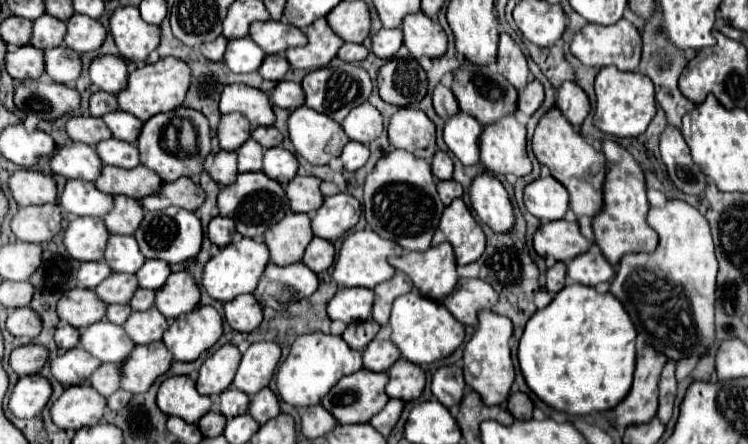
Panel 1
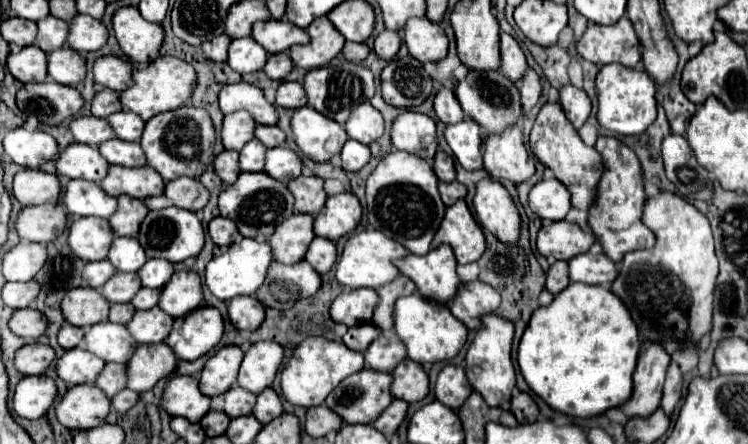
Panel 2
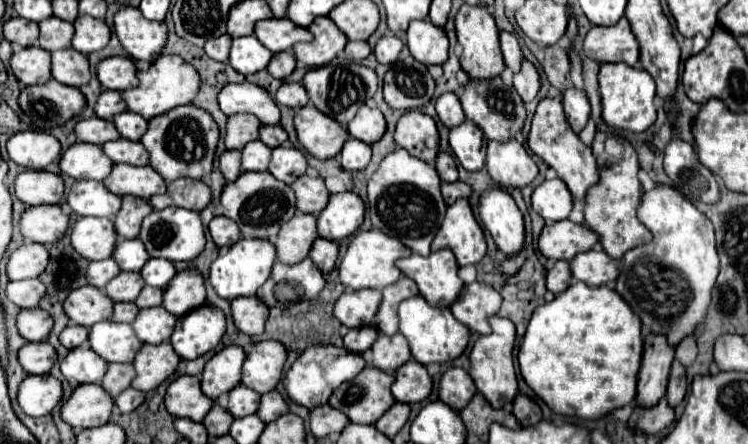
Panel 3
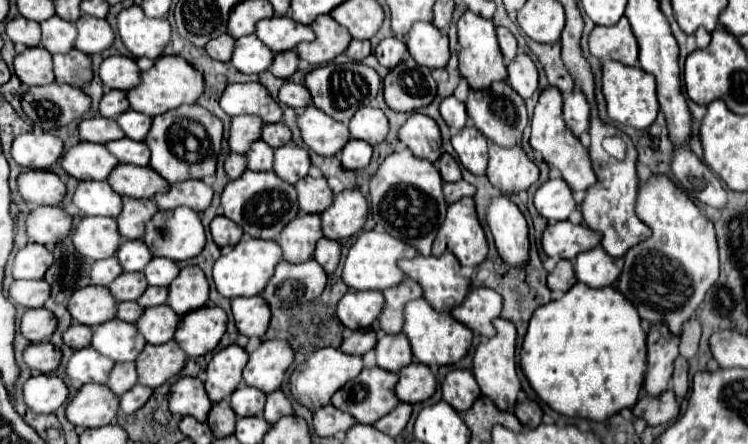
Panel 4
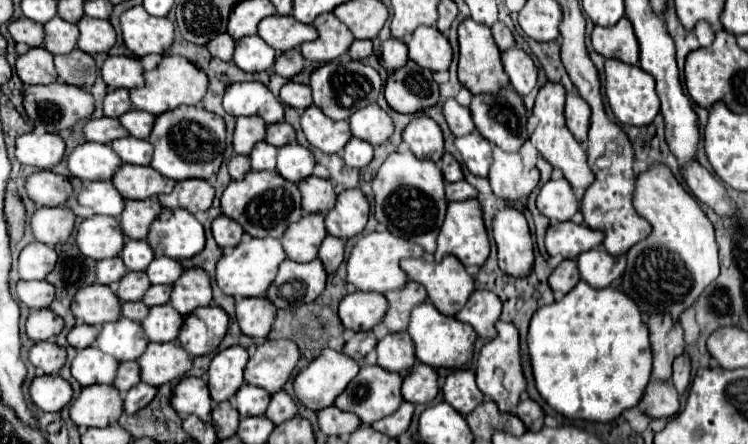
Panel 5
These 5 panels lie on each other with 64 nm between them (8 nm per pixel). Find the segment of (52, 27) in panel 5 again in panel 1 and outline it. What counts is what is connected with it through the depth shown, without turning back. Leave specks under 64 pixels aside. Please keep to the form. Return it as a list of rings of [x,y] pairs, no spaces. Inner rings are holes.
[[[44,14],[38,20],[34,20],[30,44],[40,50],[50,50],[62,44],[64,34],[66,34],[66,24],[50,14]]]

